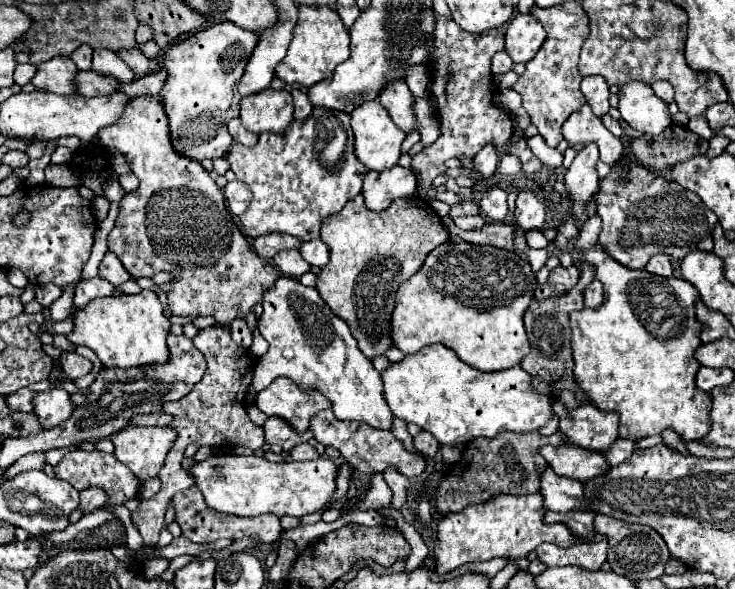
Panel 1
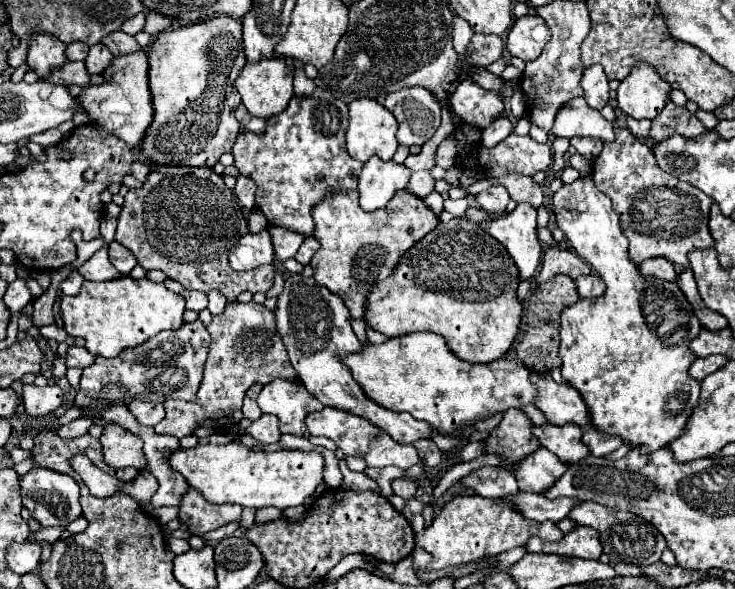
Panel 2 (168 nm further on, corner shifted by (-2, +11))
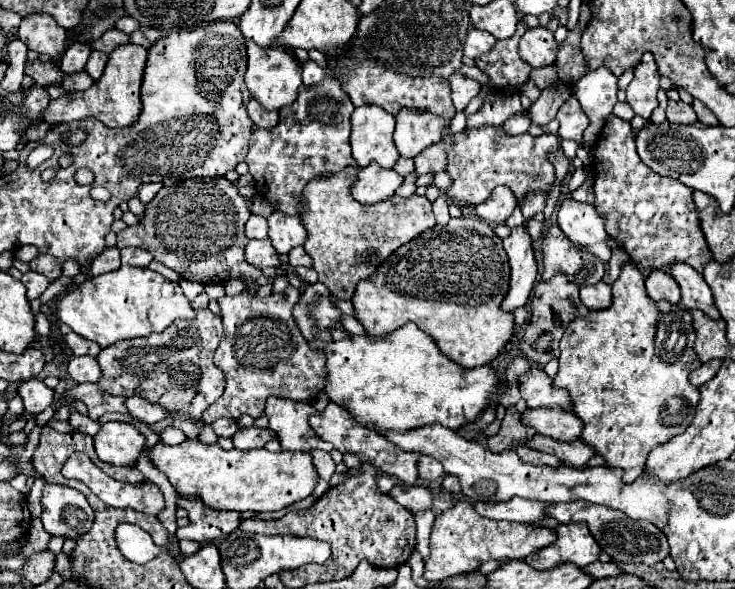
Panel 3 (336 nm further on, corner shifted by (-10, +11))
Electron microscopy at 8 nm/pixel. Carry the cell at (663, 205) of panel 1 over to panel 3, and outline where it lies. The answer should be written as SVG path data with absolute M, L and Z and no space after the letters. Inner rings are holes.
M616 114L608 116L606 128L600 132L600 138L594 148L594 194L596 206L606 214L608 234L630 254L630 258L644 268L666 268L676 262L692 266L696 272L702 272L704 264L712 260L710 248L706 248L706 238L698 226L698 210L694 208L692 190L670 176L658 176L652 172L638 156L634 148L634 132L628 120L618 118Z

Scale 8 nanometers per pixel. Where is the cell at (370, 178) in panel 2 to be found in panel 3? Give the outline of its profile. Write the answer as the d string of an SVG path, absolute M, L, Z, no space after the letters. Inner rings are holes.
M370 164L358 172L358 182L352 186L354 198L362 204L382 202L402 186L404 178L396 170L386 170L380 164Z

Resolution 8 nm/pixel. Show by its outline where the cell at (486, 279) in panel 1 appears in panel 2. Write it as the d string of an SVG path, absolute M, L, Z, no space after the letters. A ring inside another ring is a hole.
M470 220L440 222L432 232L428 232L422 240L418 240L398 260L394 272L386 280L374 284L372 292L366 298L364 322L368 328L378 330L388 338L396 338L412 332L434 332L446 340L448 348L460 360L492 362L502 358L510 350L518 334L522 306L514 296L516 284L518 284L518 270L514 268L514 262L510 262L510 256L506 256L506 248L502 248L502 244L498 244L498 240L494 240L484 228L480 228ZM486 276L490 276L492 282L488 282ZM492 298L496 298L496 302L488 306L490 304L488 300Z

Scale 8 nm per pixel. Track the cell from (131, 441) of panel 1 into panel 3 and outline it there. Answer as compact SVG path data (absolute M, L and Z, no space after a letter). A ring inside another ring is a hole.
M108 422L100 428L94 438L94 448L100 460L112 466L130 466L138 460L146 444L144 434L140 434L132 424Z

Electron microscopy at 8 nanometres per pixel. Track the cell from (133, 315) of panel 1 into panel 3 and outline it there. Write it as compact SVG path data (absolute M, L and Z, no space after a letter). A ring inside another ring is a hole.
M120 266L114 272L94 276L64 294L58 302L58 320L68 324L76 334L98 342L100 348L108 348L118 340L150 336L152 332L162 332L174 320L190 318L194 318L194 308L178 282L170 282L150 268L134 266Z

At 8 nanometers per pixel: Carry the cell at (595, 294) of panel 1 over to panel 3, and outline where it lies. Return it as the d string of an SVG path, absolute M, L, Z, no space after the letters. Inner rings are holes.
M598 282L592 286L582 286L580 288L580 300L586 304L588 310L602 310L612 304L612 290L610 284Z

